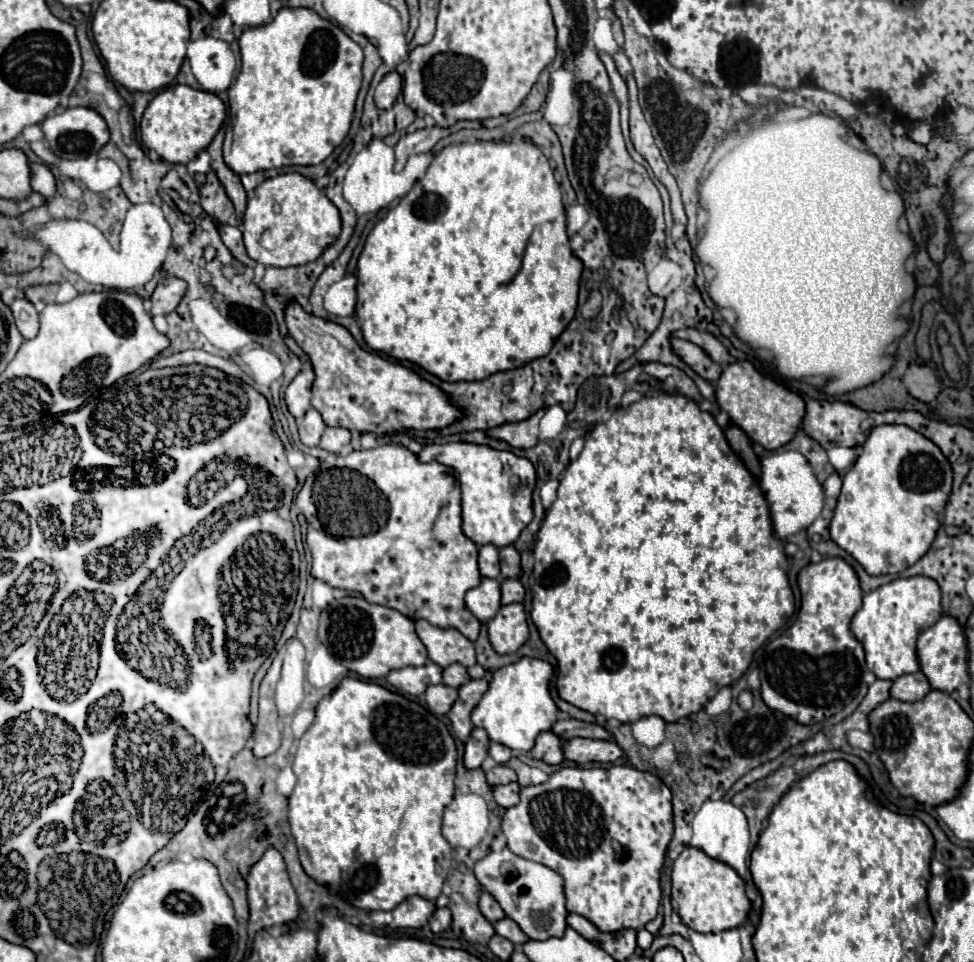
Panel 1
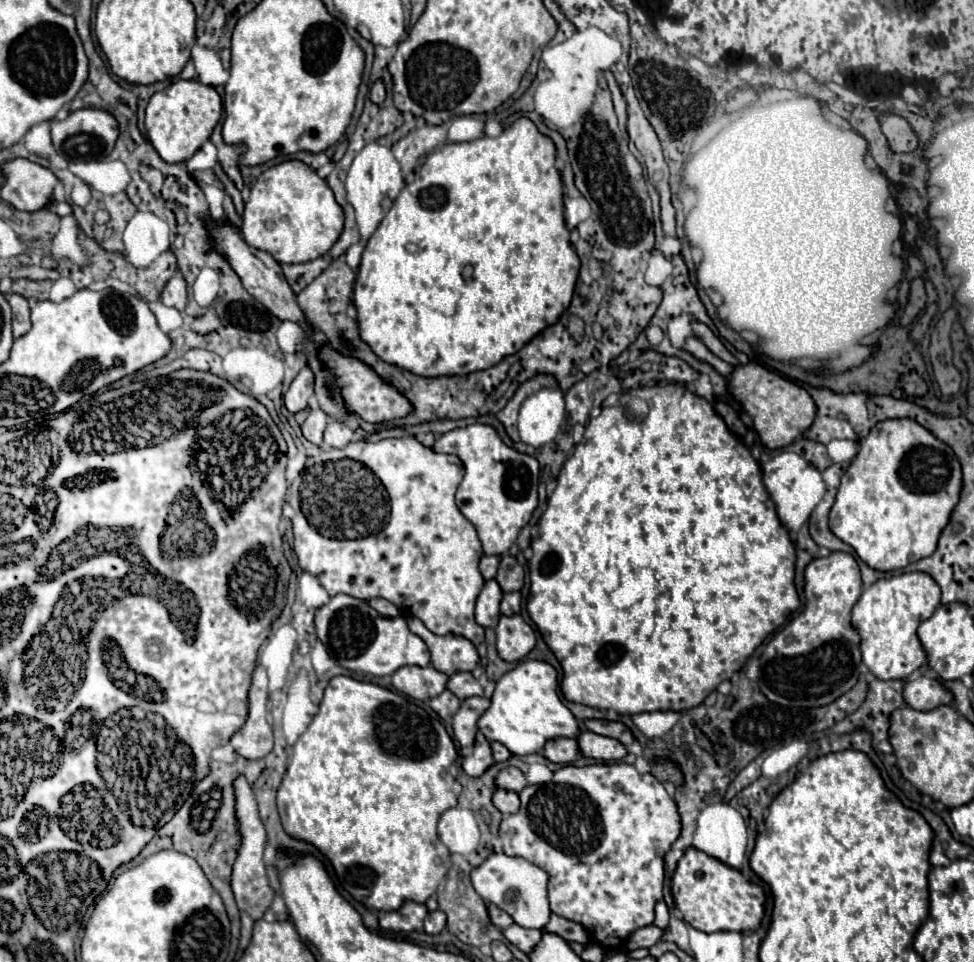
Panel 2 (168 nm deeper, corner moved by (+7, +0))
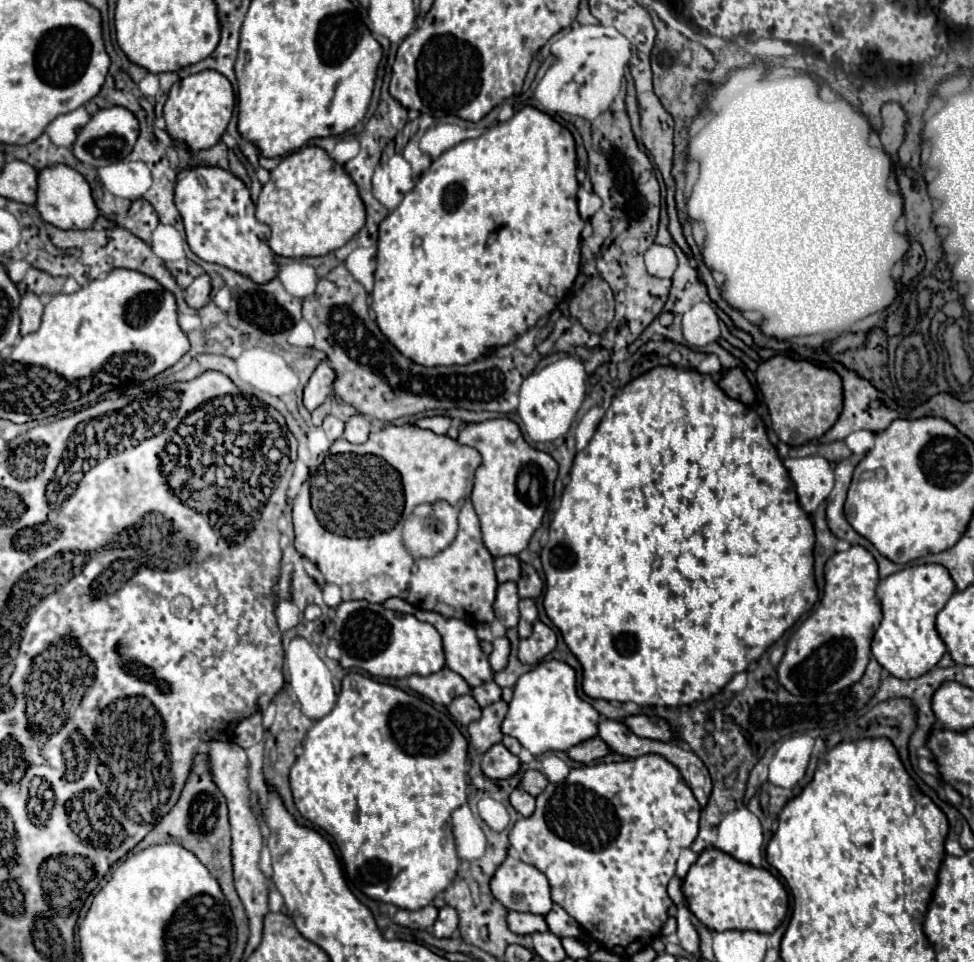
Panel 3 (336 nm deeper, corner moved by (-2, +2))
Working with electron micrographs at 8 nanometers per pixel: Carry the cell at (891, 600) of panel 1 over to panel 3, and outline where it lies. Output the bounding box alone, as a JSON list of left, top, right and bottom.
[872,564,956,680]

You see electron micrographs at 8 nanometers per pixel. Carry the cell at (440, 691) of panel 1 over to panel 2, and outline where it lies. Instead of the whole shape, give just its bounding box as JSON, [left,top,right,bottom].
[429,690,461,718]

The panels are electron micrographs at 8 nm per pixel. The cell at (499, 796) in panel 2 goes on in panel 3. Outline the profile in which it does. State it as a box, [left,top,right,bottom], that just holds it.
[510,788,534,818]

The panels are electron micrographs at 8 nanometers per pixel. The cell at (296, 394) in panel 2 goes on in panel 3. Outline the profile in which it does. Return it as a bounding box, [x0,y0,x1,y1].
[304,360,336,412]

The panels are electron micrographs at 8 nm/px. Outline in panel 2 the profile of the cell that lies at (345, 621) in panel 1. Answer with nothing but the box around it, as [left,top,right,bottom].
[315,594,429,676]

